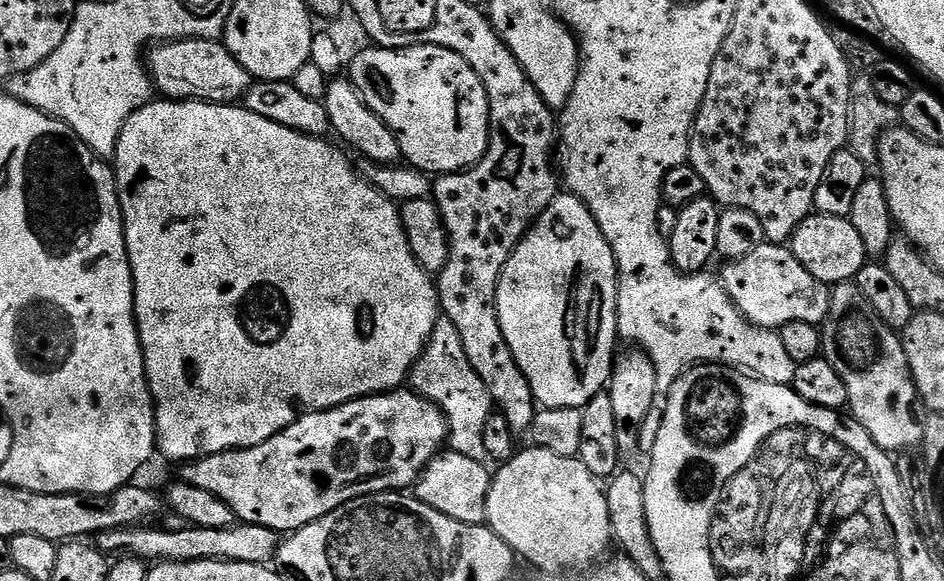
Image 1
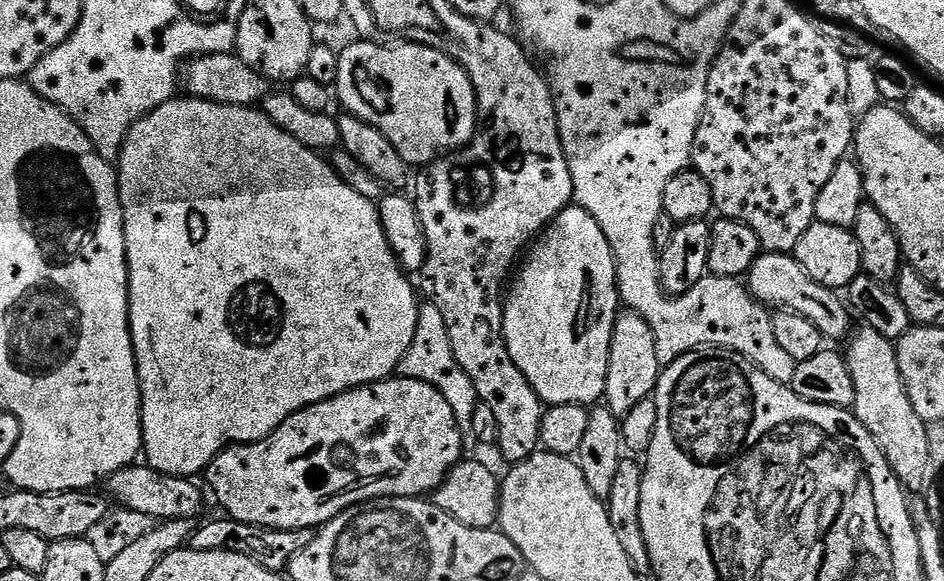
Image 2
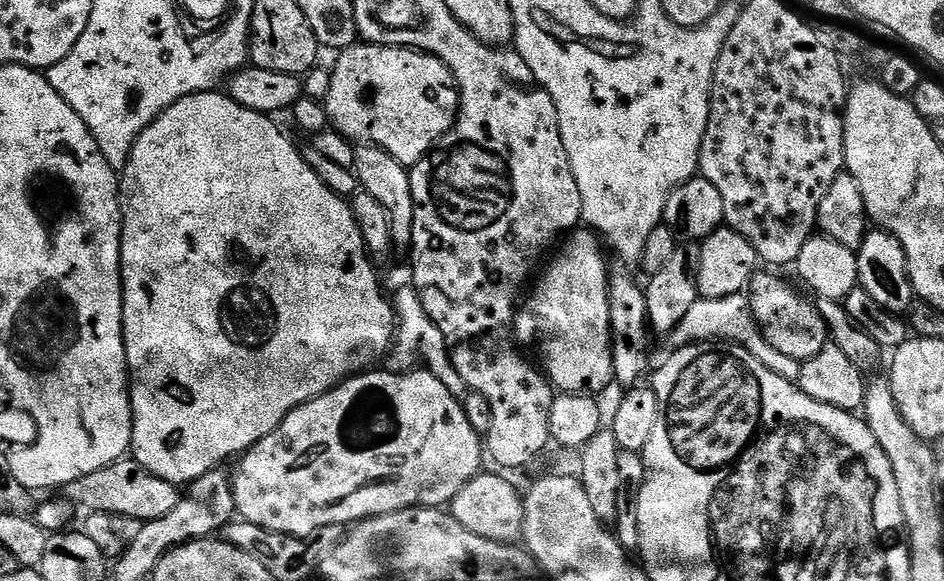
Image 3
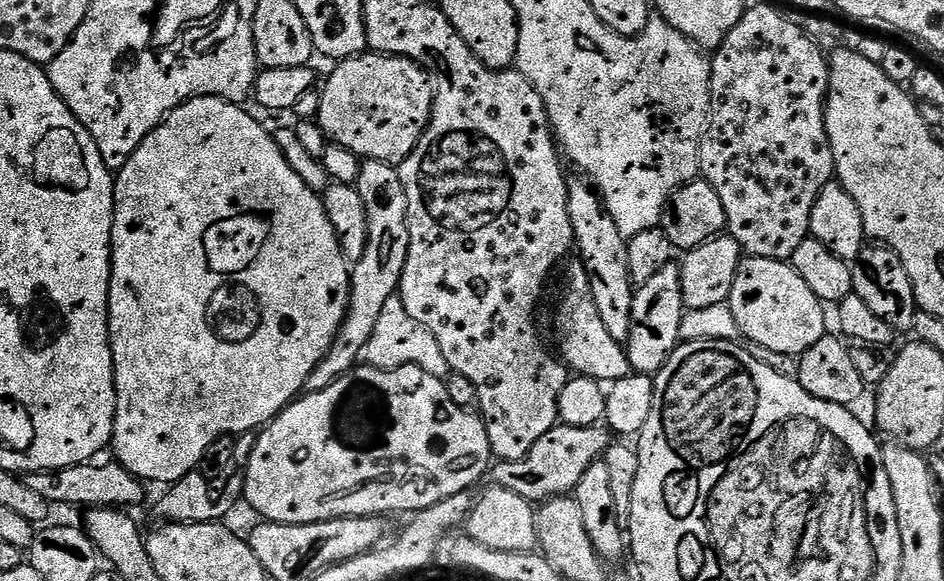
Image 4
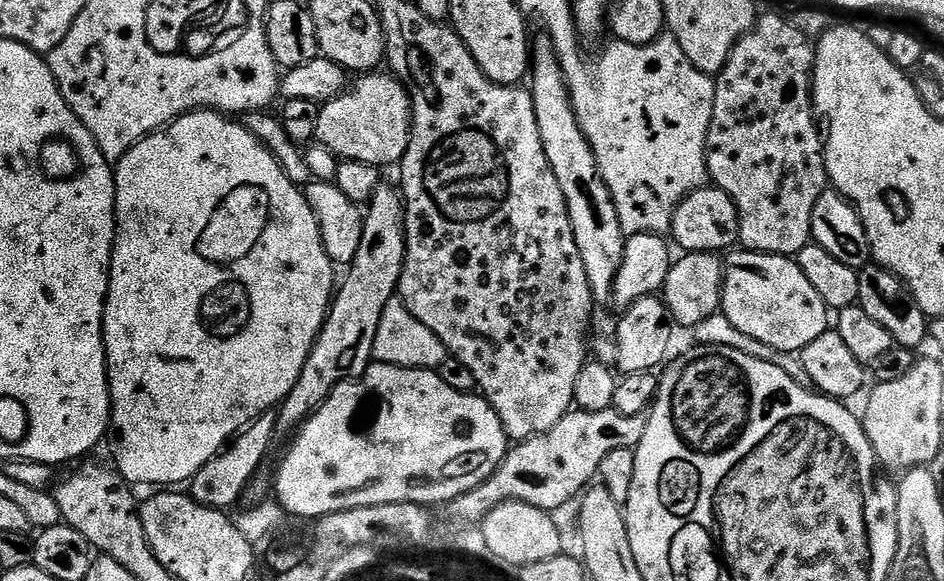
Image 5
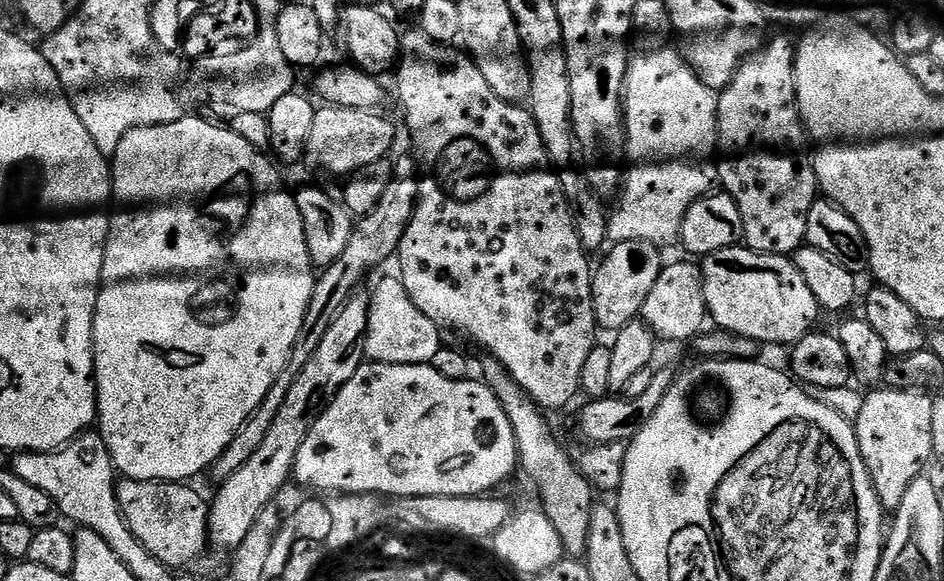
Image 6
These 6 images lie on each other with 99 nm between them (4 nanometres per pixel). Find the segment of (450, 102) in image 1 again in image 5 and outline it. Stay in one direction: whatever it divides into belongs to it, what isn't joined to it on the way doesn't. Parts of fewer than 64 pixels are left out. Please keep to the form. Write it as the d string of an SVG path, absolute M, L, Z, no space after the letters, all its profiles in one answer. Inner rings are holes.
M373 70L357 75L341 96L335 96L321 107L316 140L341 161L396 166L404 159L404 151L408 148L408 139L412 133L412 101L395 76L383 76L382 73Z

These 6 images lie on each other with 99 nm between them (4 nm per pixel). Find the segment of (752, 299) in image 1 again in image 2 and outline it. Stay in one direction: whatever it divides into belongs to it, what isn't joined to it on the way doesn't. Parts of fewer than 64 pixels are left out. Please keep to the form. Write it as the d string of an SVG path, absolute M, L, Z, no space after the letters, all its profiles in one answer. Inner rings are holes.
M764 252L753 262L746 277L746 287L761 304L771 306L776 310L796 312L802 318L814 322L814 326L818 326L825 341L847 341L853 331L852 320L854 321L854 316L845 297L837 289L827 288L814 282L814 278L810 278L810 274L806 274L806 270L802 270L795 255L782 252Z

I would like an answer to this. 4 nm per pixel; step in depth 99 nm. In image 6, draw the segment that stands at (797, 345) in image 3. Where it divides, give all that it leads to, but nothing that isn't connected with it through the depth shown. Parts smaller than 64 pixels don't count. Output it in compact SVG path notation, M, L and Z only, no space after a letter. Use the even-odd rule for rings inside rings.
M747 246L718 250L703 257L702 275L704 297L711 323L717 329L750 338L756 341L757 345L797 344L803 336L807 336L817 327L816 319L822 316L820 304L814 294L810 294L810 286L806 286L802 274L798 274L798 270L787 256L764 256L760 252L751 252Z

